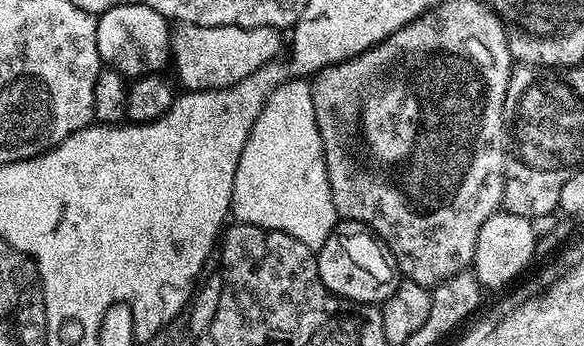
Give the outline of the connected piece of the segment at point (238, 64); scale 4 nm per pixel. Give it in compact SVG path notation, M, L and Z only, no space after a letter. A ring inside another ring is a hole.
M184 25L173 33L173 61L179 64L179 79L187 91L227 89L241 83L253 71L276 60L283 41L273 27L237 27L236 25Z

